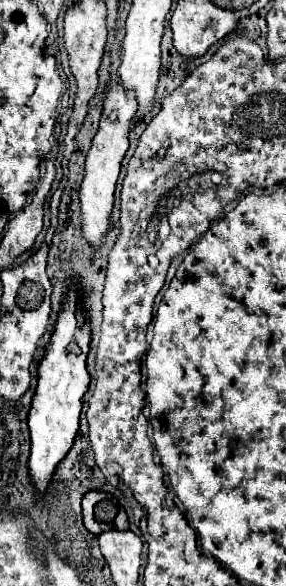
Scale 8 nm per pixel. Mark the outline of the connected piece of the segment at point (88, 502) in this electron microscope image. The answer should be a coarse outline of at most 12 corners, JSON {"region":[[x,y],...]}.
{"region":[[92,490],[82,500],[92,534],[112,530],[118,510],[112,494]]}

